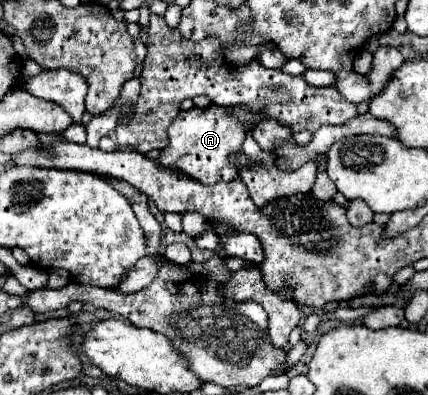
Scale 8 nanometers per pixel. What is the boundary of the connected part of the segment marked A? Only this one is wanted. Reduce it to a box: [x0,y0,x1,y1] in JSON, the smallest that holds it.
[158,105,268,183]

